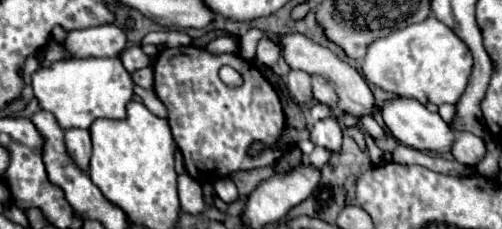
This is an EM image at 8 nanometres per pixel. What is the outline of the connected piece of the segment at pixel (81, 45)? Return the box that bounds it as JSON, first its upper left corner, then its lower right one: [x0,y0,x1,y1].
[66,25,128,59]

